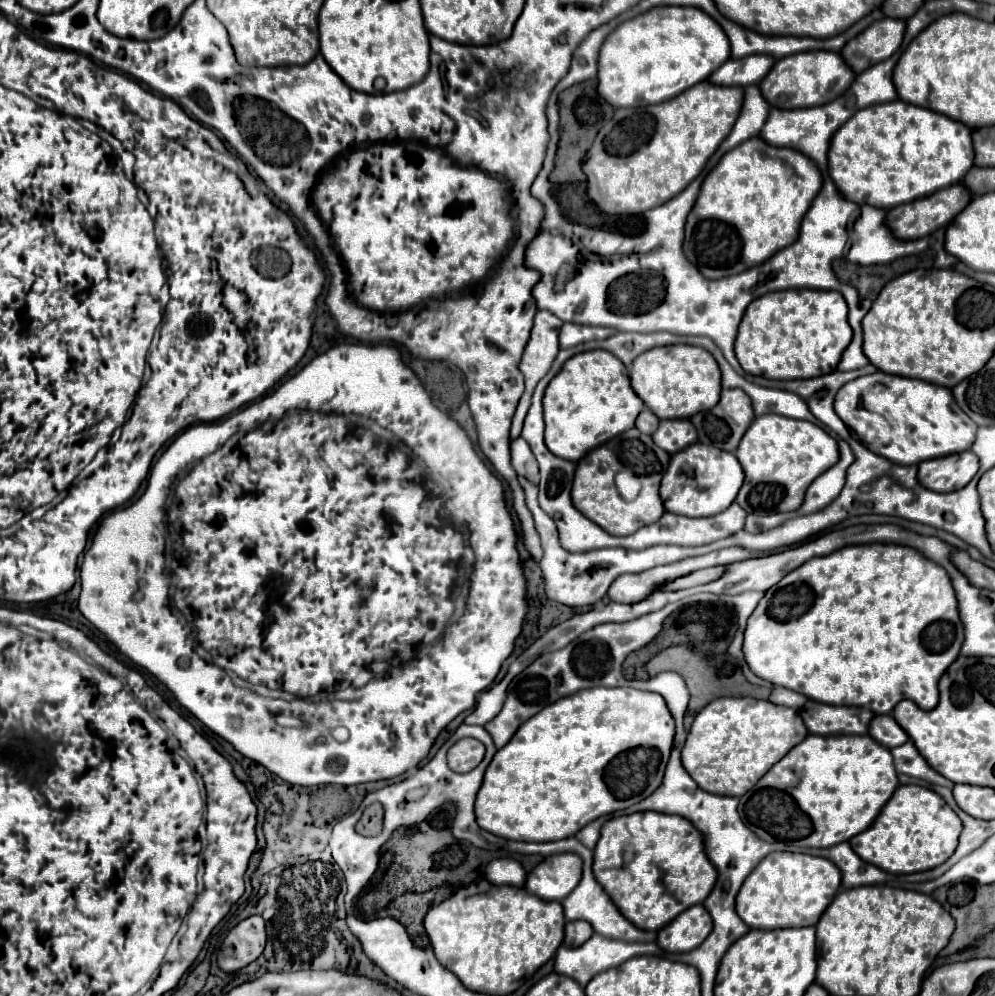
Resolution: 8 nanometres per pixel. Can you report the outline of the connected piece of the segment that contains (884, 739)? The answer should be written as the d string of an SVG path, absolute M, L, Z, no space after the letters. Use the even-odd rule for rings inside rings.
M880 714L874 716L870 726L868 726L868 734L880 742L886 748L896 748L902 746L908 740L908 734L904 734L904 730L896 724L896 720L890 714Z

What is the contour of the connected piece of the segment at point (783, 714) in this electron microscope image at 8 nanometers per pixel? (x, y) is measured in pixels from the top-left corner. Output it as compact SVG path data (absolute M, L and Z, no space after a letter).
M718 698L700 710L682 748L682 766L690 778L706 792L720 796L744 796L754 784L782 758L790 748L800 744L808 730L796 710L756 698Z

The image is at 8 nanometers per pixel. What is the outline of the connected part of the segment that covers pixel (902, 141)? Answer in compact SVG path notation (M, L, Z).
M894 100L886 104L876 104L858 110L840 126L840 130L832 136L828 148L828 174L836 186L836 190L854 204L868 204L874 208L890 210L892 206L900 206L904 202L914 202L916 198L924 198L942 190L944 186L952 186L964 178L964 174L972 168L972 130L962 122L956 122L944 114L936 114L932 110L924 110L920 106Z

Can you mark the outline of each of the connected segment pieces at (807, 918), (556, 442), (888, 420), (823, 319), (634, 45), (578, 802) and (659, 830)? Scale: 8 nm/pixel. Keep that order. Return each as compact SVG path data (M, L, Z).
M794 852L768 854L744 880L736 896L736 912L748 928L816 926L840 888L840 870L826 858Z
M590 350L572 356L560 374L544 392L546 446L558 458L578 462L590 450L634 428L636 416L644 408L638 394L630 386L626 366L610 352Z
M884 372L860 376L844 384L836 394L834 410L850 434L868 450L904 466L970 450L978 430L976 422L960 410L948 388Z
M796 288L760 296L746 308L734 352L748 374L772 380L806 380L834 372L850 340L848 306L840 292Z
M686 6L652 8L620 24L602 44L596 92L614 108L660 104L706 80L730 58L724 30L702 10Z
M592 688L592 690L582 690L576 692L568 698L562 698L554 704L548 704L544 710L540 710L536 716L532 716L530 720L526 720L516 734L512 736L512 740L500 748L496 752L496 756L492 758L490 766L486 768L484 774L484 784L480 788L480 794L476 796L476 822L480 828L484 828L490 834L496 834L500 838L506 840L522 840L522 842L554 842L554 840L562 840L562 838L570 838L574 836L580 828L584 828L588 822L618 812L618 810L626 810L638 802L642 802L644 798L648 798L662 782L664 776L664 768L672 750L672 740L674 740L674 718L664 702L664 698L660 694L654 692L642 692L636 688Z
M636 812L628 816L616 816L608 820L600 830L600 840L594 848L594 876L610 900L616 904L620 914L640 930L660 930L672 918L700 904L714 888L718 878L716 868L704 854L702 834L680 816L666 816L660 812Z

